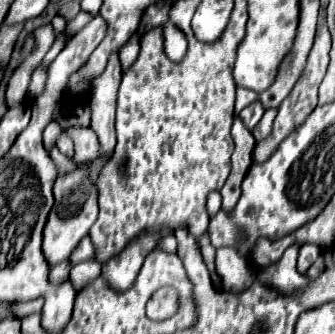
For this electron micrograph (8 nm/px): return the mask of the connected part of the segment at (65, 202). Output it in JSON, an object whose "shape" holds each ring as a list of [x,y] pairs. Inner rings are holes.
{"shape":[[[74,170],[70,174],[62,174],[56,178],[54,184],[54,208],[48,216],[48,224],[44,228],[44,256],[50,266],[68,260],[72,250],[78,246],[78,242],[88,236],[92,224],[98,216],[98,190],[96,184],[88,178],[84,170]]]}

